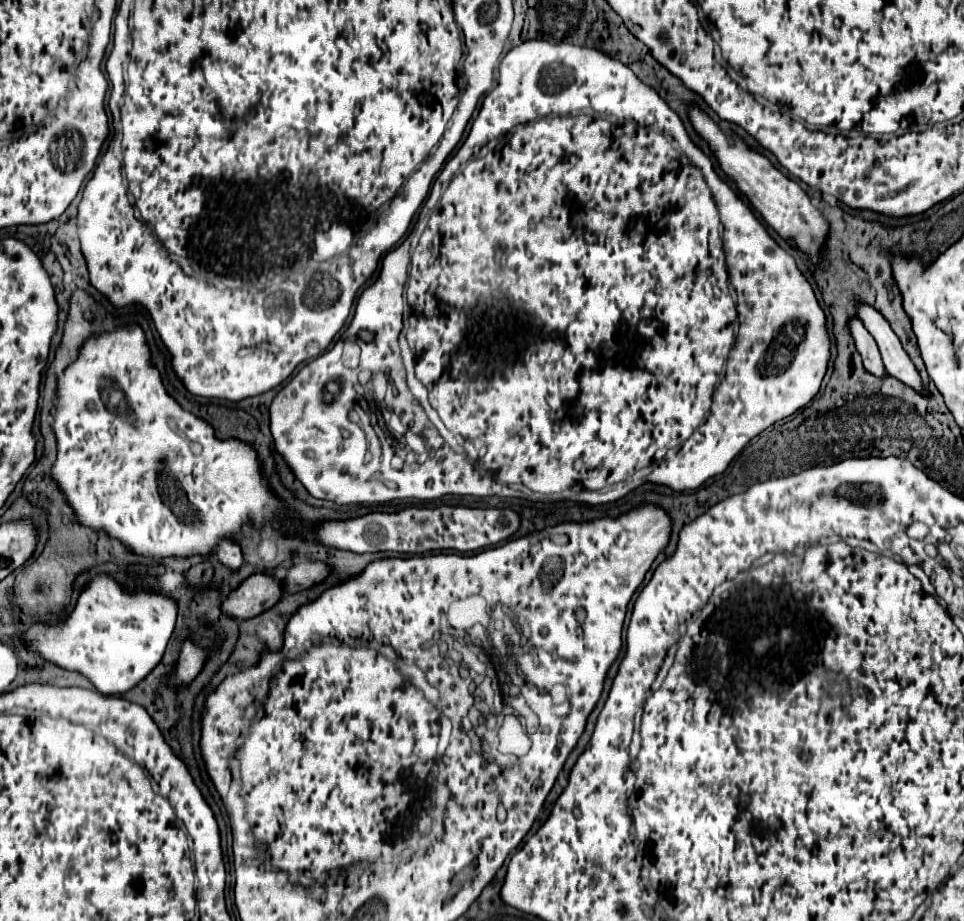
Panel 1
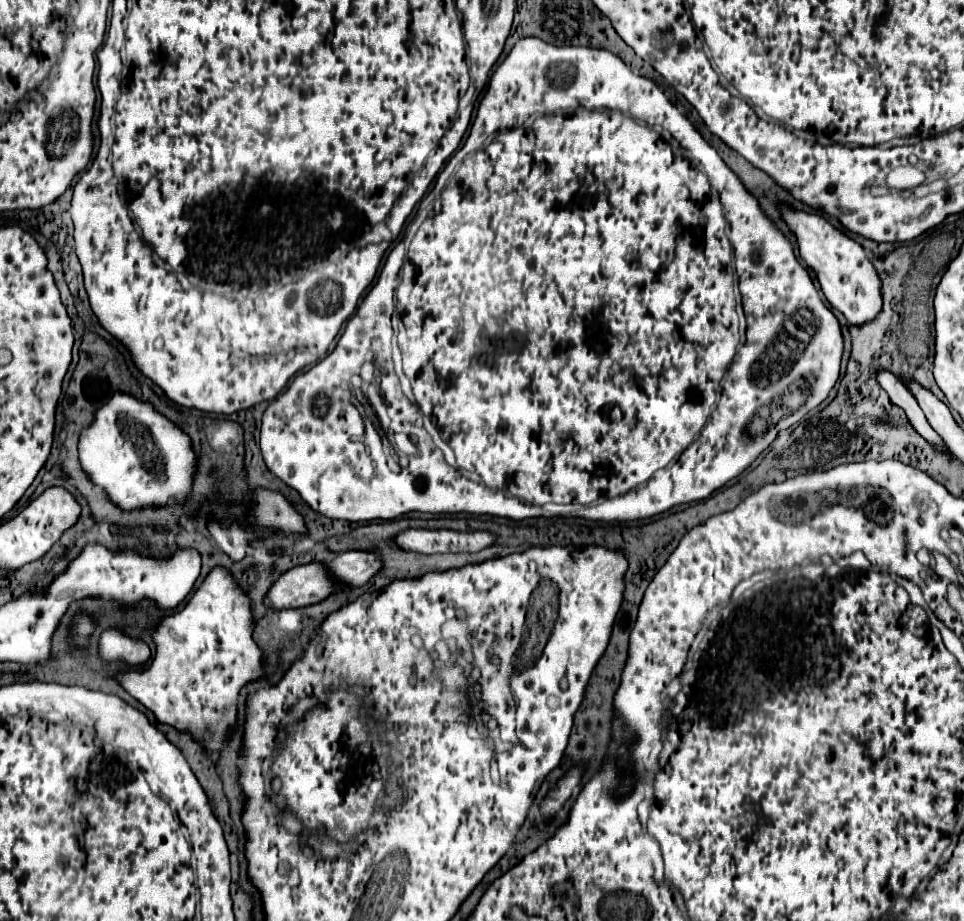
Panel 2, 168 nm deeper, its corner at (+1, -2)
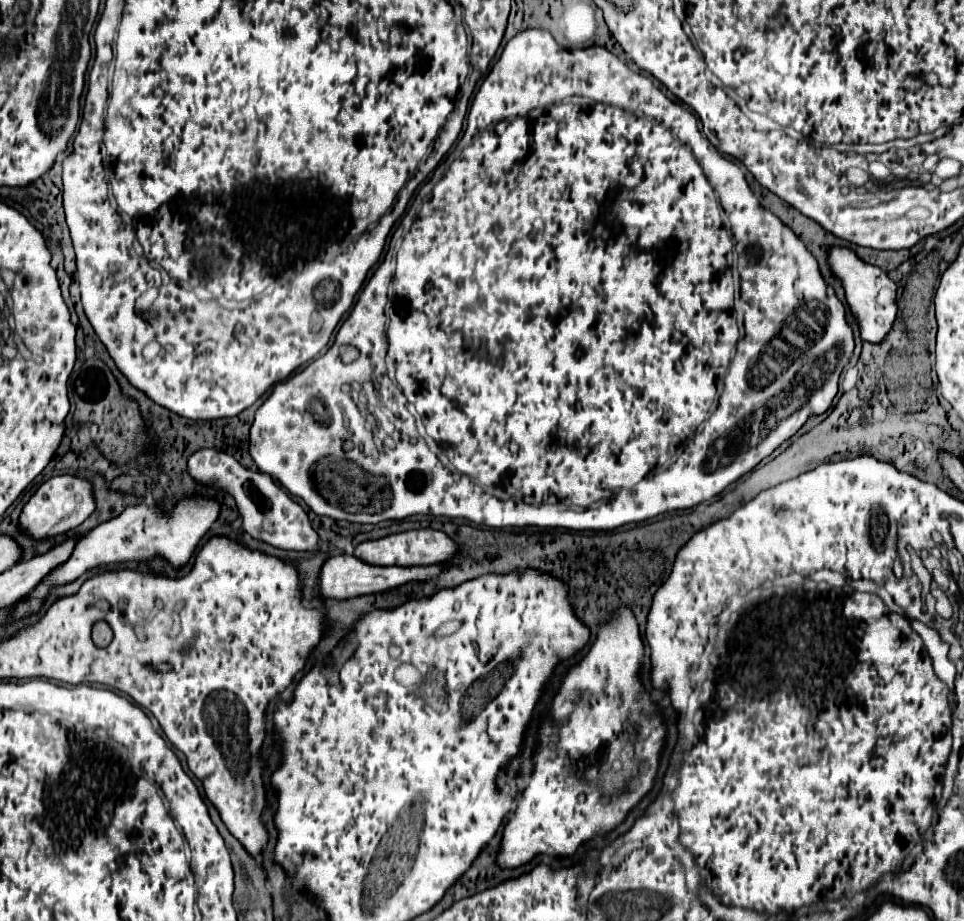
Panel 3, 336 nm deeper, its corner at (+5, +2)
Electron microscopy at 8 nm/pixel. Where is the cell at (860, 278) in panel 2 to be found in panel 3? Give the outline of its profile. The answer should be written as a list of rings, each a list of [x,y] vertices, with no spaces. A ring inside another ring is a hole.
[[[847,246],[827,248],[827,264],[829,264],[831,274],[837,280],[841,280],[841,284],[843,284],[845,300],[849,304],[849,310],[851,310],[855,322],[859,324],[861,338],[867,342],[881,342],[885,338],[885,334],[891,330],[891,324],[897,316],[897,304],[895,304],[897,286],[895,286],[895,282],[889,280],[885,270],[881,270],[879,266],[867,264]]]

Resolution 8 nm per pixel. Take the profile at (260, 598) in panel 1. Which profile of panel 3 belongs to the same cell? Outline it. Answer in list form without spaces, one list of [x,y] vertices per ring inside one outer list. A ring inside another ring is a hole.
[[[331,556],[323,562],[321,572],[319,572],[319,596],[323,600],[345,600],[345,598],[353,598],[353,596],[361,596],[361,594],[373,594],[373,592],[385,592],[389,588],[401,586],[409,580],[427,580],[431,576],[435,576],[443,566],[411,566],[411,568],[403,568],[403,566],[371,566],[365,564],[361,560],[357,560],[355,556]]]

